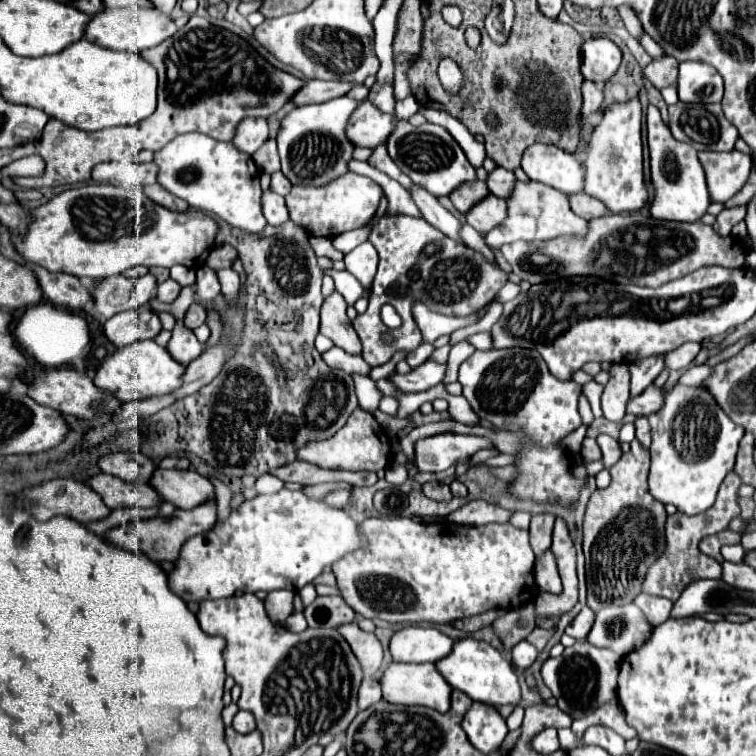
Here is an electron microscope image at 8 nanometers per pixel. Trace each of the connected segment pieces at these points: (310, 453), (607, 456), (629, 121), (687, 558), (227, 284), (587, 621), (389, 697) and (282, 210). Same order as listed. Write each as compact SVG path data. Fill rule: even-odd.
M356 407L350 415L348 423L330 439L324 441L312 441L306 447L300 449L298 459L314 463L318 467L330 467L330 469L350 469L350 471L380 471L386 469L392 461L392 445L388 435L382 431L382 427L376 423L374 415L368 413L362 407Z
M598 435L596 441L598 441L600 449L602 449L602 459L604 459L604 463L606 463L606 469L612 467L612 465L620 459L620 455L622 455L618 441L612 439L610 435Z
M638 99L628 103L610 105L604 111L600 125L594 129L588 157L586 157L586 185L584 193L604 201L612 213L638 211L648 203L648 191L644 183L644 159L642 159L642 105Z
M730 471L718 491L716 503L698 515L686 517L684 513L676 511L674 515L668 515L666 521L666 549L664 553L658 557L658 561L654 561L644 577L642 583L642 591L648 595L658 595L658 597L666 597L670 601L678 601L680 593L684 591L684 587L690 581L696 579L720 579L722 577L722 565L714 559L710 559L708 555L704 555L698 549L698 543L706 537L706 535L714 535L720 531L728 529L728 523L740 515L740 505L738 505L738 487L742 485L740 475L736 475L736 471Z
M220 269L220 285L222 285L222 293L230 303L236 303L238 299L238 289L240 289L240 275L232 269Z
M584 607L584 609L574 617L574 621L566 627L566 635L574 637L574 639L584 639L584 637L588 635L592 623L594 623L594 611L592 611L590 607Z
M392 663L382 679L382 695L388 703L398 703L398 705L424 705L424 707L432 707L440 713L446 713L450 709L450 693L452 687L446 683L446 679L440 675L440 671L436 669L434 663L422 663L422 665L414 665L414 663Z
M266 191L262 195L262 211L264 211L264 217L270 225L278 227L278 225L284 225L284 221L288 221L290 213L286 209L286 203L284 203L284 197L278 197L276 193L272 191Z

